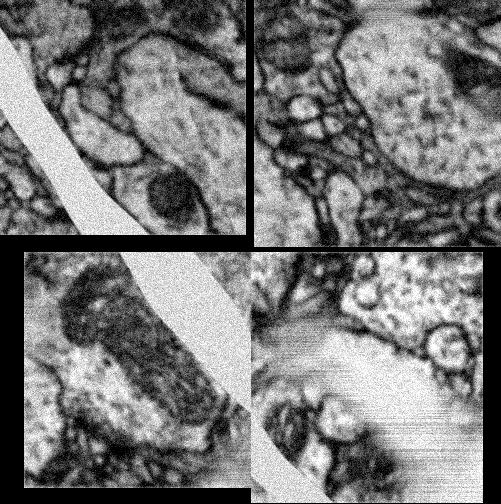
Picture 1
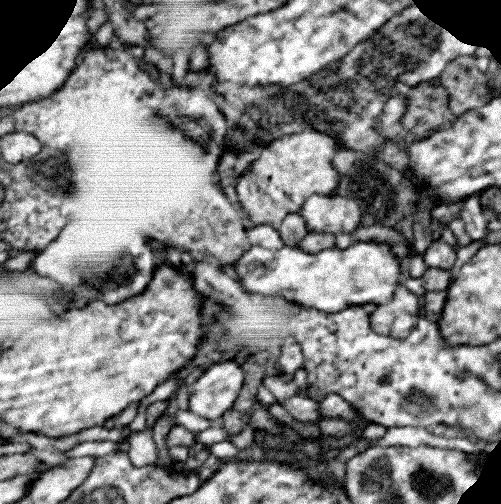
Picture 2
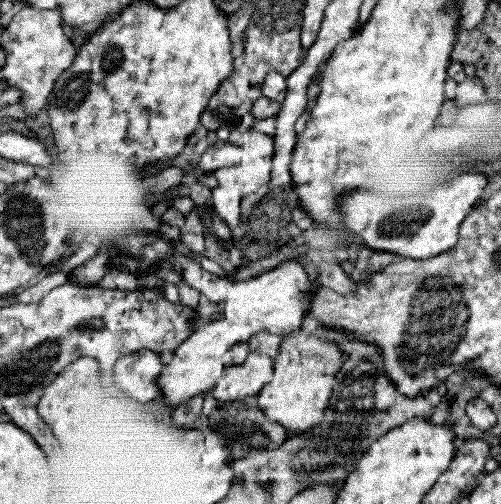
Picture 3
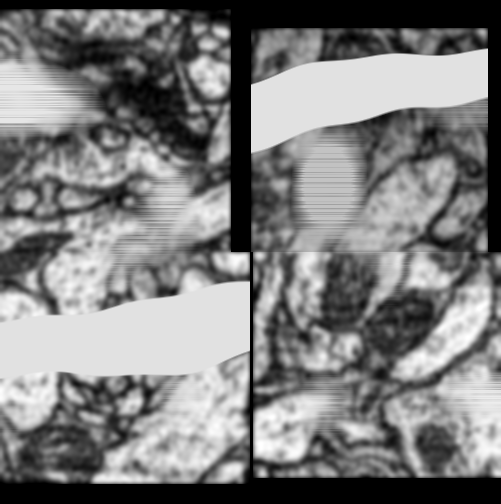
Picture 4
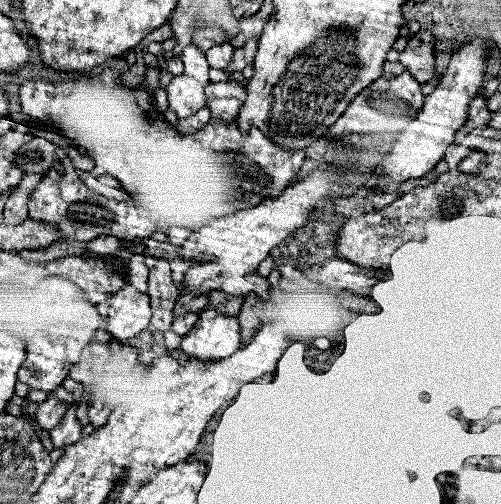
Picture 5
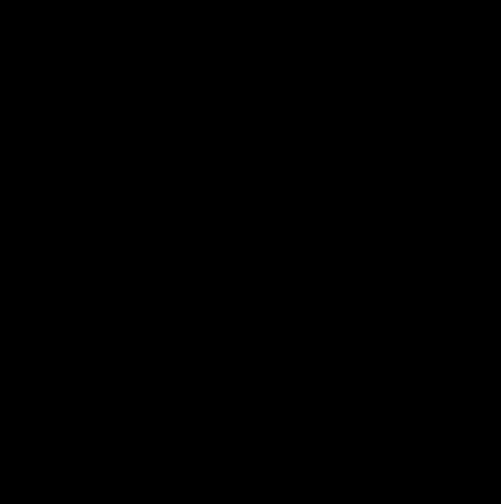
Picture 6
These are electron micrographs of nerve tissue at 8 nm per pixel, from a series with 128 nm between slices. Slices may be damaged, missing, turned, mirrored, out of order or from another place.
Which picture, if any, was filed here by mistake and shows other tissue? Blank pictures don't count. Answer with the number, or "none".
none

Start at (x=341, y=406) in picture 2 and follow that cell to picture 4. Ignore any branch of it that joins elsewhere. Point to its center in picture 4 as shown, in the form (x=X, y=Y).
(x=71, y=200)

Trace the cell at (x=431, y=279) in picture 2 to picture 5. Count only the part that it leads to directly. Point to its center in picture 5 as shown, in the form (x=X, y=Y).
(x=49, y=416)

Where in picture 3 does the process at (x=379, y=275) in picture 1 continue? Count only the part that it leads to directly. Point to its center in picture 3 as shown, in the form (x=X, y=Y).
(x=20, y=349)

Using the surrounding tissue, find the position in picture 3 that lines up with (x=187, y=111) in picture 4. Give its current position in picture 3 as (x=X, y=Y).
(x=218, y=216)

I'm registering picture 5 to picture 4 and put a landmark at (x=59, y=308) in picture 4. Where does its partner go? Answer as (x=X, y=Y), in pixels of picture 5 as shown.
(x=20, y=375)

